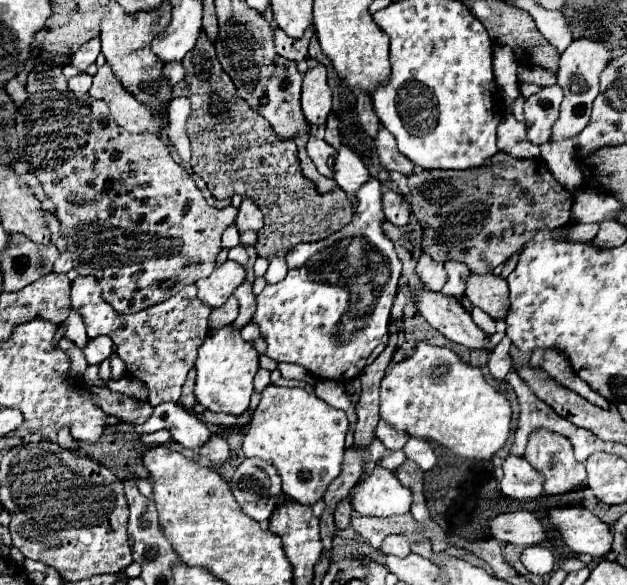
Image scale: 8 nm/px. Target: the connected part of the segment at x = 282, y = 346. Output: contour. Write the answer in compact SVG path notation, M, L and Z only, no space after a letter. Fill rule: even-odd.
M368 178L358 192L358 208L354 210L352 220L332 236L320 242L298 244L286 256L288 274L278 284L266 284L266 288L256 296L256 312L250 324L260 328L260 334L266 342L266 356L276 362L292 362L306 368L312 376L322 380L336 380L340 384L348 384L366 366L366 358L370 352L386 340L388 336L388 322L390 322L390 308L394 302L394 294L398 288L398 278L402 270L402 262L398 260L392 242L382 232L382 184L376 178ZM346 254L364 254L366 258L352 258L348 260L348 268L342 270L342 262L346 262ZM368 280L358 288L356 300L352 294L352 282Z

